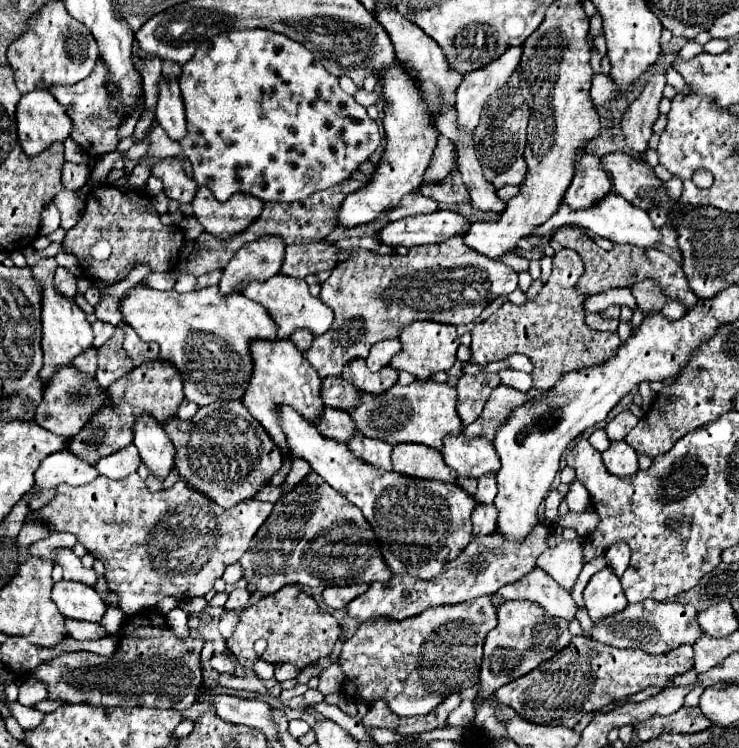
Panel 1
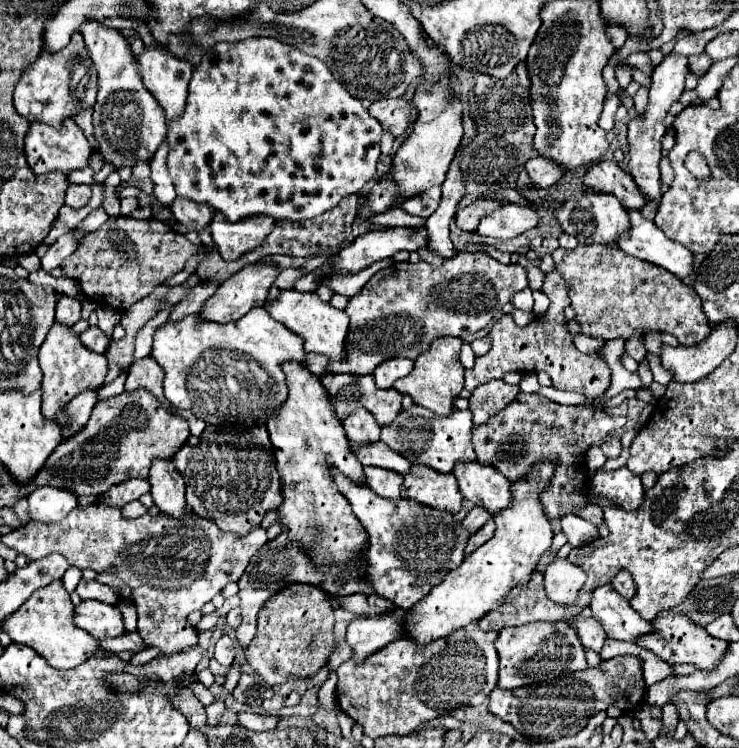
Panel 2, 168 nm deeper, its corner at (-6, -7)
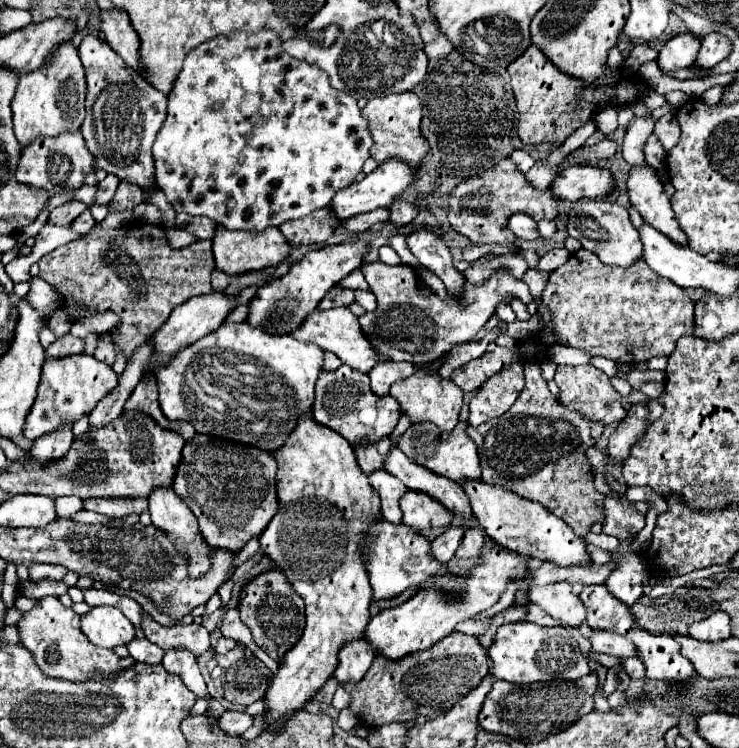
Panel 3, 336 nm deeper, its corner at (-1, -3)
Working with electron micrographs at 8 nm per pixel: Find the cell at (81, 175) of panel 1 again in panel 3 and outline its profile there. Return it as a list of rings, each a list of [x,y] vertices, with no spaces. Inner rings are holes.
[[[71,200],[63,206],[57,206],[51,214],[49,214],[49,224],[59,224],[59,226],[71,226],[71,222],[87,208],[87,204],[83,202],[77,202],[77,200]]]

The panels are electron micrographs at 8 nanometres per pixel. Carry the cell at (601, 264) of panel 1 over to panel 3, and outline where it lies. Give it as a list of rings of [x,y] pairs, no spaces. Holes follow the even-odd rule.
[[[585,248],[551,272],[541,304],[549,308],[555,340],[621,364],[671,356],[677,340],[693,332],[693,302],[685,290],[661,278],[643,260],[631,268],[605,266]]]

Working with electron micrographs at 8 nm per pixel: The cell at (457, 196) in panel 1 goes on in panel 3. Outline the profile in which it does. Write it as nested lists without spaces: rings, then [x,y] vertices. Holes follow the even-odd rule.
[[[511,158],[499,160],[493,168],[491,174],[487,172],[487,182],[483,178],[469,178],[455,186],[449,192],[449,224],[455,232],[467,236],[471,242],[481,242],[481,244],[505,244],[511,246],[517,236],[507,228],[509,216],[523,212],[529,214],[535,222],[539,220],[555,220],[559,216],[557,212],[557,200],[551,196],[549,190],[539,192],[525,182],[525,176],[517,170],[517,164]]]

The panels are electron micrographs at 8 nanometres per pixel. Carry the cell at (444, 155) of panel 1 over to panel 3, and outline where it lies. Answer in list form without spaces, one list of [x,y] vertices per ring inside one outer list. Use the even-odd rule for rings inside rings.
[[[395,202],[393,208],[391,208],[391,216],[389,216],[389,222],[393,226],[405,226],[409,222],[415,220],[415,216],[419,214],[419,206],[413,206],[413,204],[407,204],[407,202]]]

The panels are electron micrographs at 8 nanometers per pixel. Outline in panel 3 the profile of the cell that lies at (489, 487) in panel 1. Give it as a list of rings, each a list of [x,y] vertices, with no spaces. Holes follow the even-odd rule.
[[[451,526],[449,530],[445,530],[441,536],[437,536],[433,542],[431,542],[431,550],[429,554],[441,562],[441,564],[447,564],[453,556],[455,556],[455,550],[459,548],[459,542],[463,538],[463,532],[465,528],[455,528]]]

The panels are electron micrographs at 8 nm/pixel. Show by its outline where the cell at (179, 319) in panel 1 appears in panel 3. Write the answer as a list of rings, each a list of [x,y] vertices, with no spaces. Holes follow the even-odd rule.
[[[247,322],[221,324],[215,332],[211,332],[205,338],[201,338],[201,342],[195,342],[195,346],[187,346],[185,350],[181,350],[181,354],[177,354],[177,358],[173,362],[169,362],[169,366],[165,366],[165,370],[161,370],[161,374],[157,374],[159,404],[161,404],[163,414],[169,420],[185,420],[185,422],[191,422],[193,428],[195,428],[195,432],[199,432],[199,434],[213,436],[213,438],[223,438],[223,440],[231,440],[231,442],[239,442],[239,444],[247,444],[247,446],[255,446],[255,448],[271,454],[271,452],[275,452],[277,448],[281,448],[287,442],[287,438],[295,430],[299,418],[313,412],[315,382],[317,382],[317,378],[319,378],[321,372],[323,372],[323,350],[319,346],[313,346],[313,344],[307,344],[307,342],[297,342],[289,334],[287,336],[273,336],[273,334],[265,332],[263,328],[249,326]]]

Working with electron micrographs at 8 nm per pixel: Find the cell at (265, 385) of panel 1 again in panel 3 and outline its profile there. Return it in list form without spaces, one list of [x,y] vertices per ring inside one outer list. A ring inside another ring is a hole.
[[[301,418],[297,430],[289,436],[289,442],[281,450],[275,450],[277,460],[277,498],[279,510],[259,538],[263,554],[273,560],[273,564],[289,578],[293,590],[305,600],[307,626],[301,640],[283,656],[277,674],[263,696],[265,702],[265,730],[277,732],[293,714],[305,708],[305,704],[323,688],[323,684],[335,672],[339,660],[337,652],[347,644],[363,636],[365,624],[369,622],[371,604],[371,584],[367,574],[367,564],[361,554],[361,542],[369,532],[369,524],[381,518],[381,504],[377,492],[369,486],[365,474],[357,466],[353,446],[345,442],[333,430],[317,426],[313,418]]]

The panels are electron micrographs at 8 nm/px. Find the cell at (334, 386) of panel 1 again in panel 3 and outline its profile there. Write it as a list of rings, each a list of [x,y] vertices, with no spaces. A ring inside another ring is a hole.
[[[385,438],[385,442],[377,442],[377,446],[369,446],[369,450],[355,450],[361,470],[365,474],[383,470],[385,468],[383,464],[385,464],[385,460],[389,456],[389,450],[391,450],[389,438]]]

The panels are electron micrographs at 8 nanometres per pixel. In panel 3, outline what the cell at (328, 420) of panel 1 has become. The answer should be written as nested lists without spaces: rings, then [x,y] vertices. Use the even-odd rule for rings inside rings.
[[[391,448],[389,462],[385,462],[385,466],[395,478],[399,478],[405,486],[409,486],[409,490],[417,490],[417,492],[423,492],[423,494],[435,498],[445,508],[449,508],[453,514],[459,514],[465,520],[473,516],[469,498],[467,498],[465,490],[461,488],[461,484],[449,482],[447,478],[441,478],[441,476],[433,474],[431,470],[417,466],[399,448]]]

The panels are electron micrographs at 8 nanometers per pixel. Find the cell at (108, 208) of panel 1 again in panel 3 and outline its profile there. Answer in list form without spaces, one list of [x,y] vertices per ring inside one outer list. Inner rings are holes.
[[[143,224],[143,228],[133,230],[131,236],[123,234],[123,230],[119,228],[95,230],[91,236],[63,244],[39,260],[39,278],[43,278],[63,302],[55,310],[67,310],[67,304],[75,302],[83,306],[89,314],[111,310],[119,316],[119,324],[115,328],[117,338],[113,338],[113,346],[115,350],[123,352],[127,362],[133,358],[135,350],[143,342],[147,342],[151,334],[169,318],[175,306],[187,302],[193,296],[203,296],[213,292],[211,288],[213,270],[215,270],[215,260],[211,252],[211,240],[193,242],[187,248],[173,250],[165,240],[165,230],[161,226],[151,226],[151,224]]]

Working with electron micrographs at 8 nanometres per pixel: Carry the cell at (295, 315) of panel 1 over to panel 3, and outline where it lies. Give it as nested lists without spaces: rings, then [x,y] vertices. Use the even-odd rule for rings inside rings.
[[[345,306],[343,308],[331,308],[331,310],[325,310],[325,312],[313,310],[313,314],[309,314],[309,318],[301,324],[301,328],[293,332],[293,338],[301,340],[301,342],[313,342],[321,350],[333,352],[343,364],[347,364],[347,366],[363,372],[363,374],[369,374],[371,368],[377,366],[379,362],[389,360],[387,356],[381,356],[381,354],[375,352],[375,348],[371,346],[371,342],[367,340],[367,336],[361,330],[357,316]]]

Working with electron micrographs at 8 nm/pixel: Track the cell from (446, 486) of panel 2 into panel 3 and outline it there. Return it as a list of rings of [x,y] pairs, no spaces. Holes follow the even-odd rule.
[[[409,490],[401,498],[401,510],[403,510],[403,522],[419,534],[431,532],[435,528],[451,526],[453,522],[453,514],[423,492]]]

